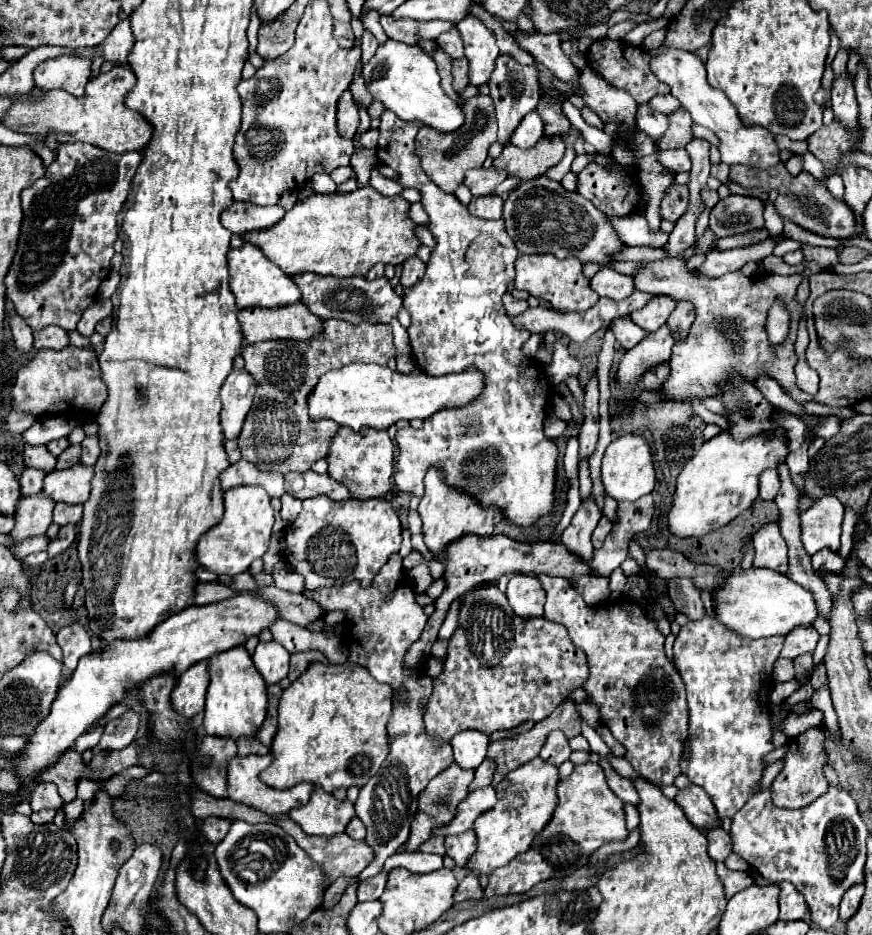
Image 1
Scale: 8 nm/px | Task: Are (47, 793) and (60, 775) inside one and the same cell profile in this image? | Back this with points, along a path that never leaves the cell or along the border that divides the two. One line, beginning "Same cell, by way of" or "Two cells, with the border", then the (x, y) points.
Two cells, with the border (37, 783), (51, 782), (56, 784), (60, 796), (64, 800), (64, 804), (58, 810)

